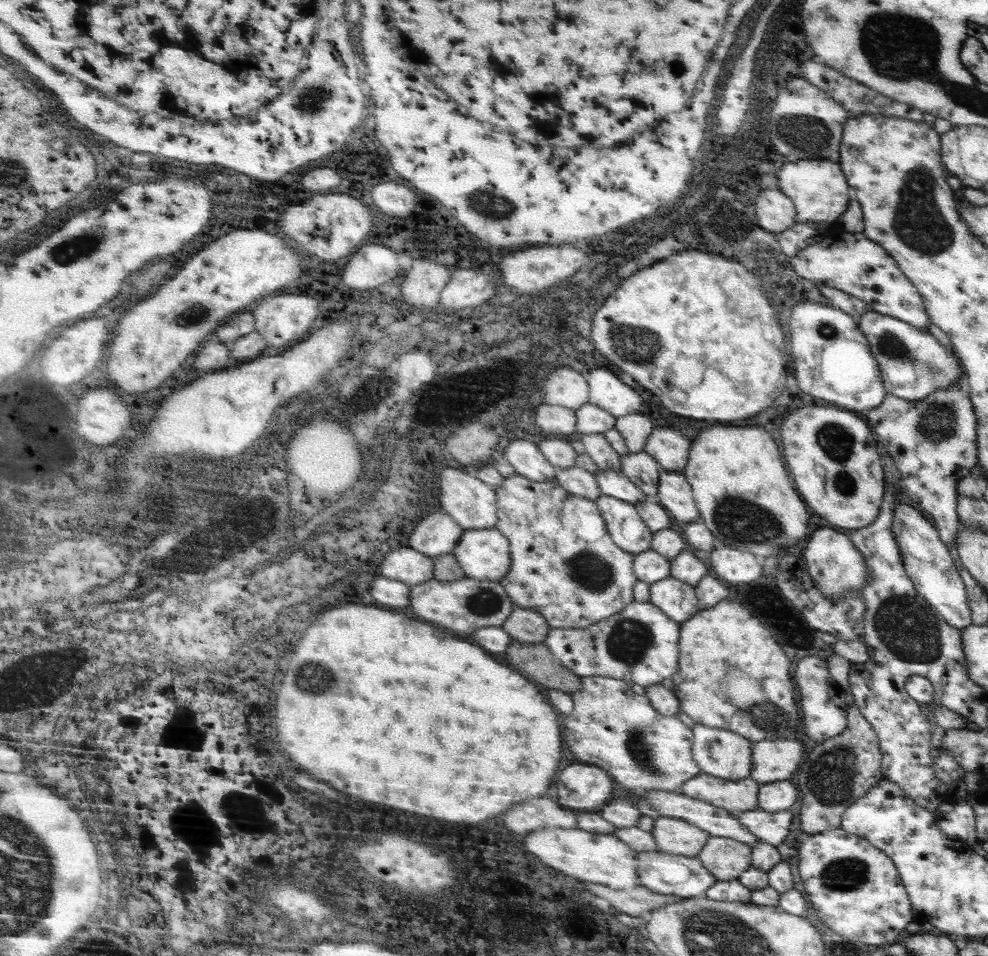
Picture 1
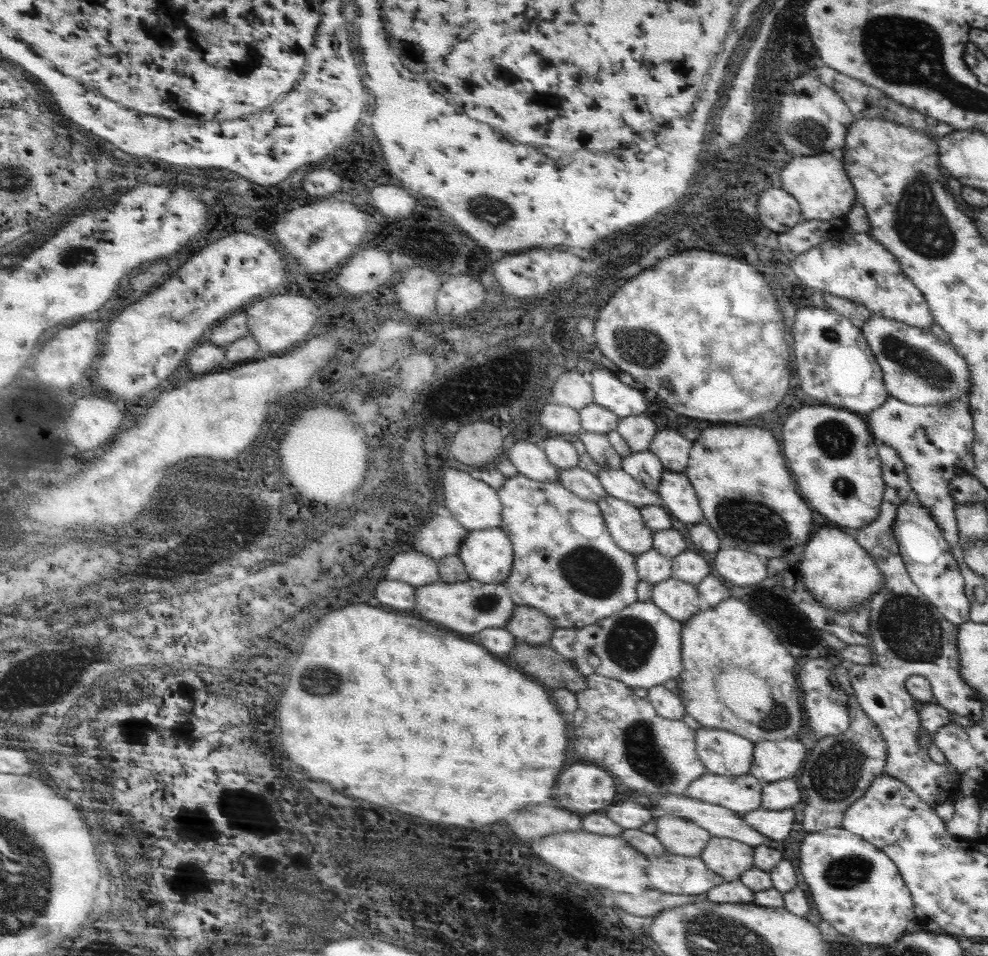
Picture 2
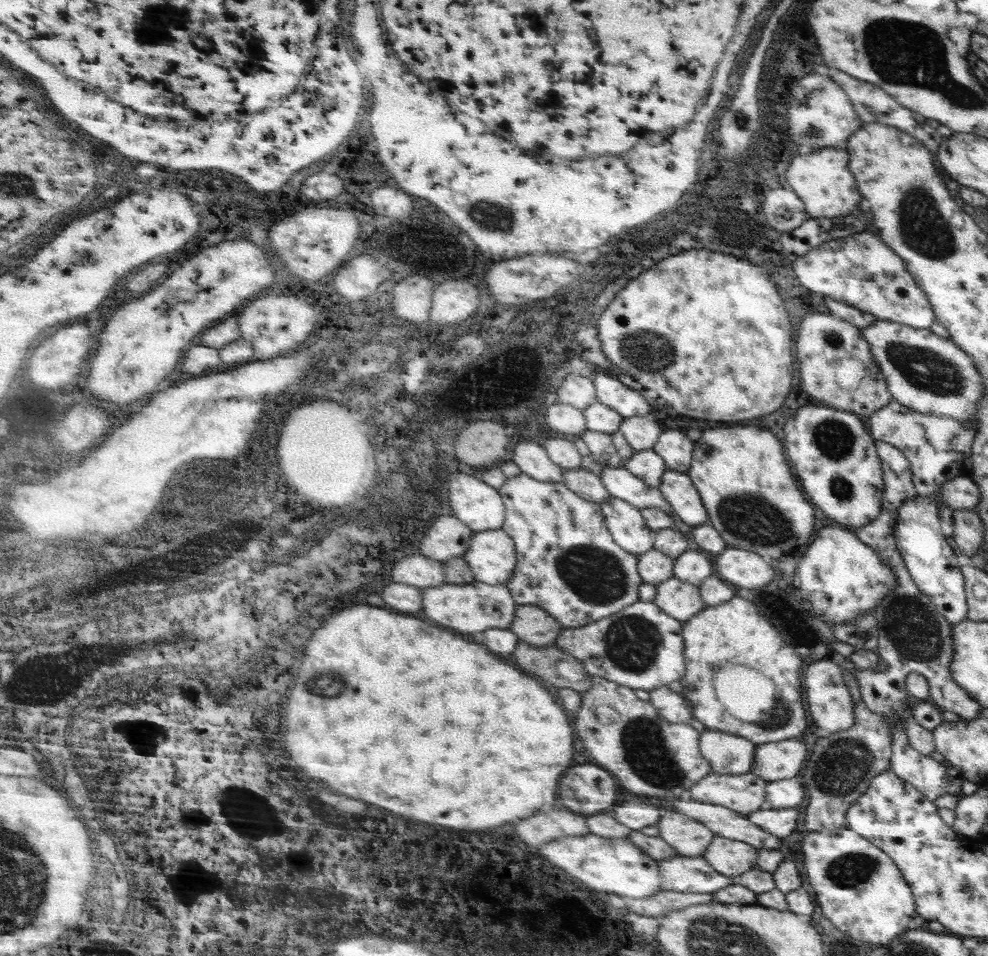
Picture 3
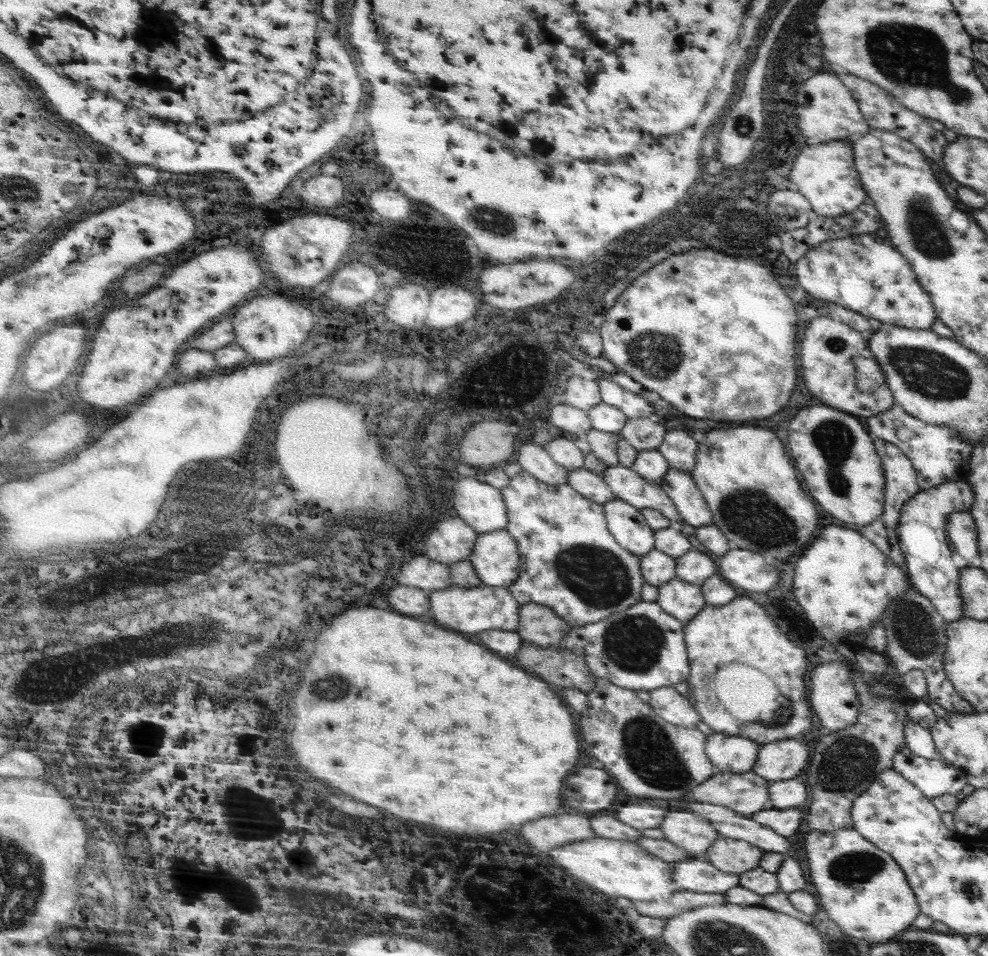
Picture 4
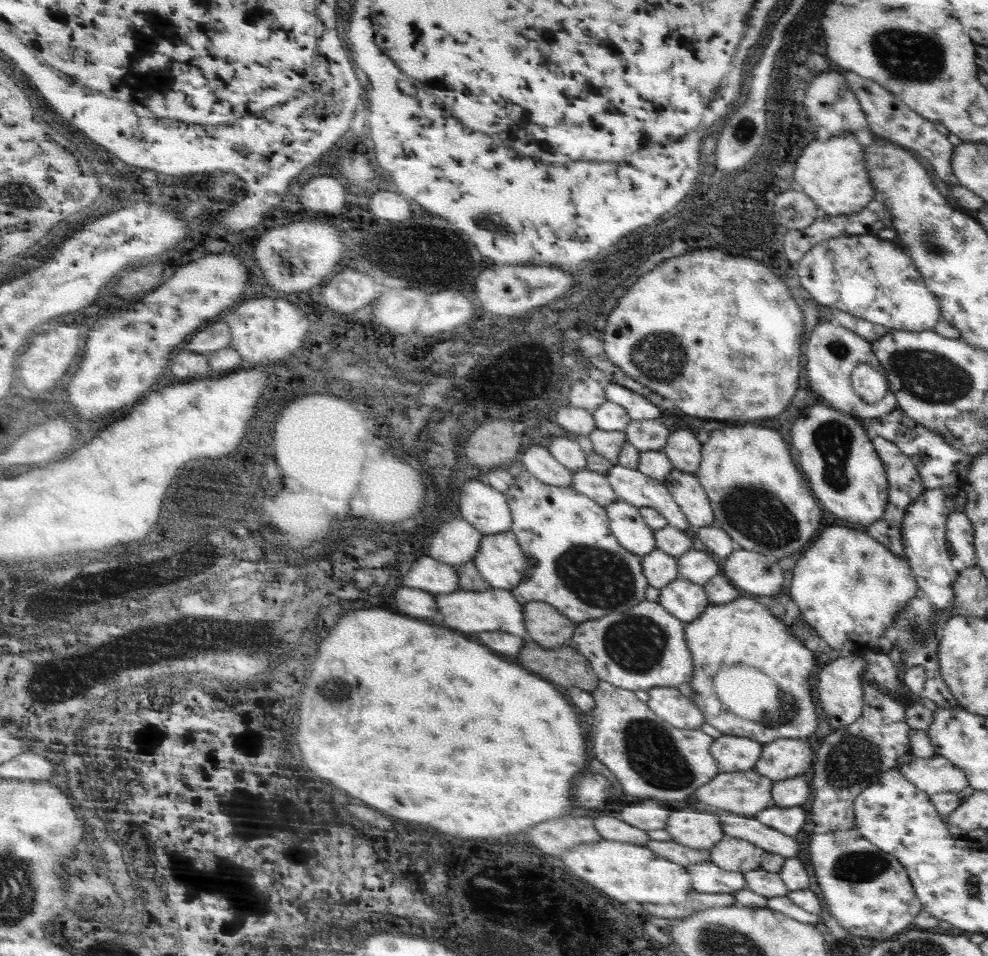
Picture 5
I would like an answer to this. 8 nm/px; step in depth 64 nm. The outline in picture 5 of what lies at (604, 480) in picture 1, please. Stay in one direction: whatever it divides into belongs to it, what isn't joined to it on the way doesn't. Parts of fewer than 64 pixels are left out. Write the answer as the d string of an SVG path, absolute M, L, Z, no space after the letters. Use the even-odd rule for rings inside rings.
M617 464L607 472L605 478L621 502L633 504L635 508L647 506L657 510L663 516L663 520L667 520L667 526L679 532L687 532L691 528L685 520L685 514L661 482L655 482L639 470L631 470Z

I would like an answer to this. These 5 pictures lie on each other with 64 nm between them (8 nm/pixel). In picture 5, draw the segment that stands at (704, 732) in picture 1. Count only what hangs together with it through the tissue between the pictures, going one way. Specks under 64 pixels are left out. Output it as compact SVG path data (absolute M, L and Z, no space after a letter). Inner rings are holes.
M719 736L711 744L709 752L719 766L719 772L747 772L753 770L763 744L741 736Z

